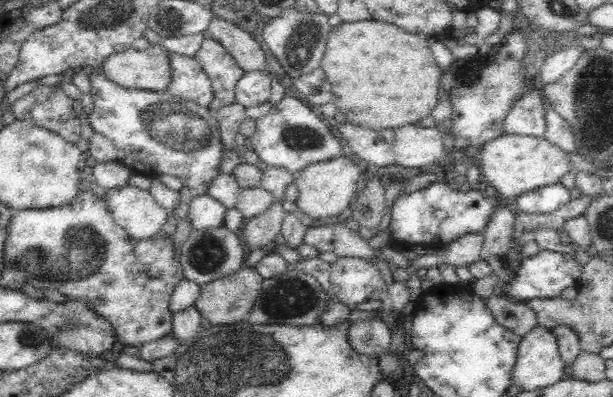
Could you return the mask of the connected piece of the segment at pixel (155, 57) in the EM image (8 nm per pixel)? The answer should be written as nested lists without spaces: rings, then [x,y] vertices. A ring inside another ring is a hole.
[[[159,44],[144,50],[131,47],[106,57],[102,73],[125,89],[167,90],[171,81],[169,54]]]

